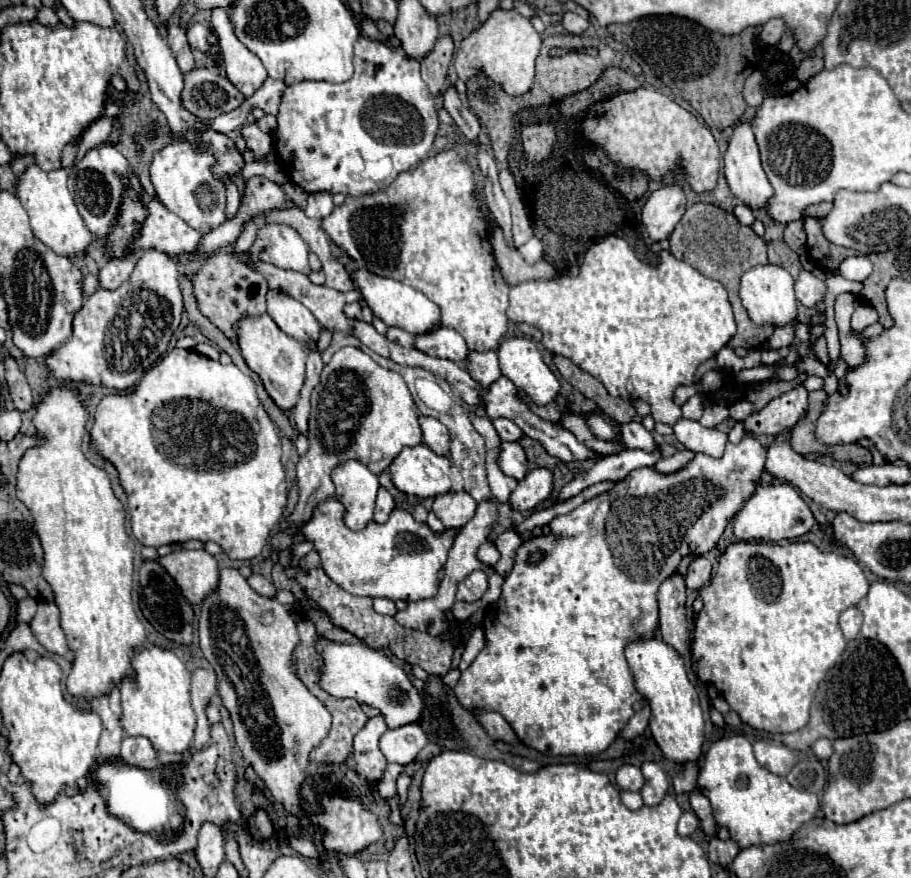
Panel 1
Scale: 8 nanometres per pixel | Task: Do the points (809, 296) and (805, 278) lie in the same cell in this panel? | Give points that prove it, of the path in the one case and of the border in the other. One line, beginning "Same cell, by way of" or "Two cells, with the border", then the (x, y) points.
Same cell, by way of (810, 287)

